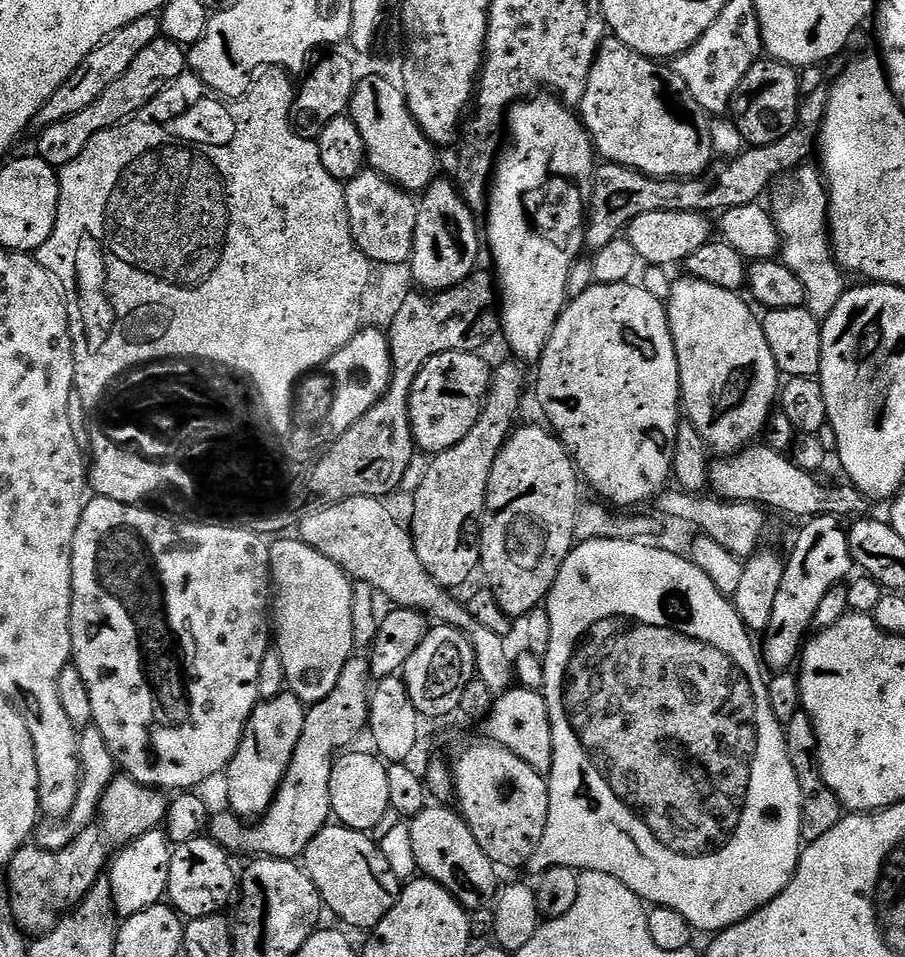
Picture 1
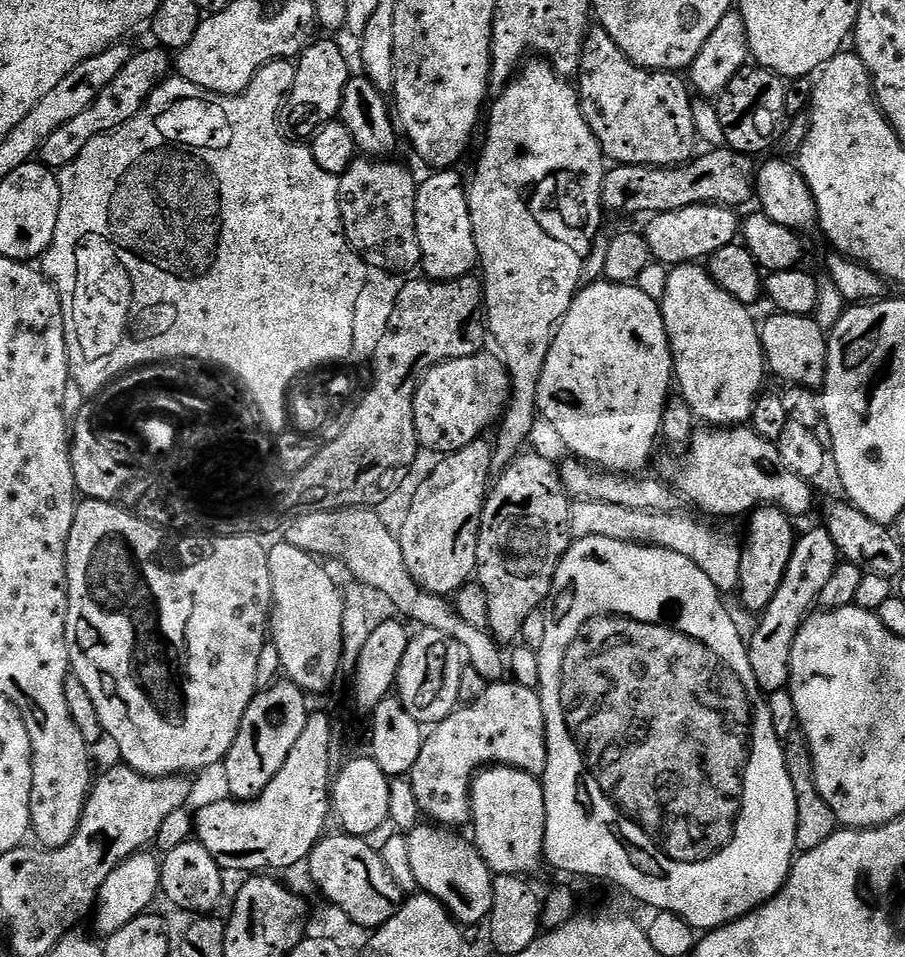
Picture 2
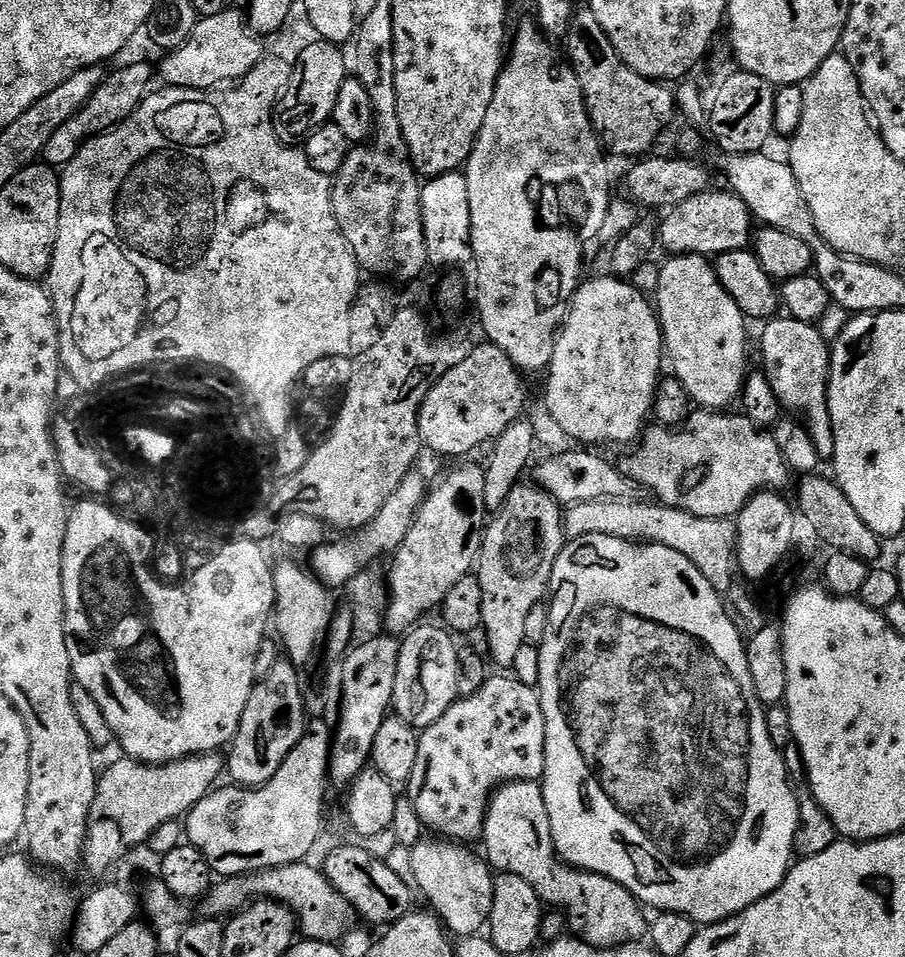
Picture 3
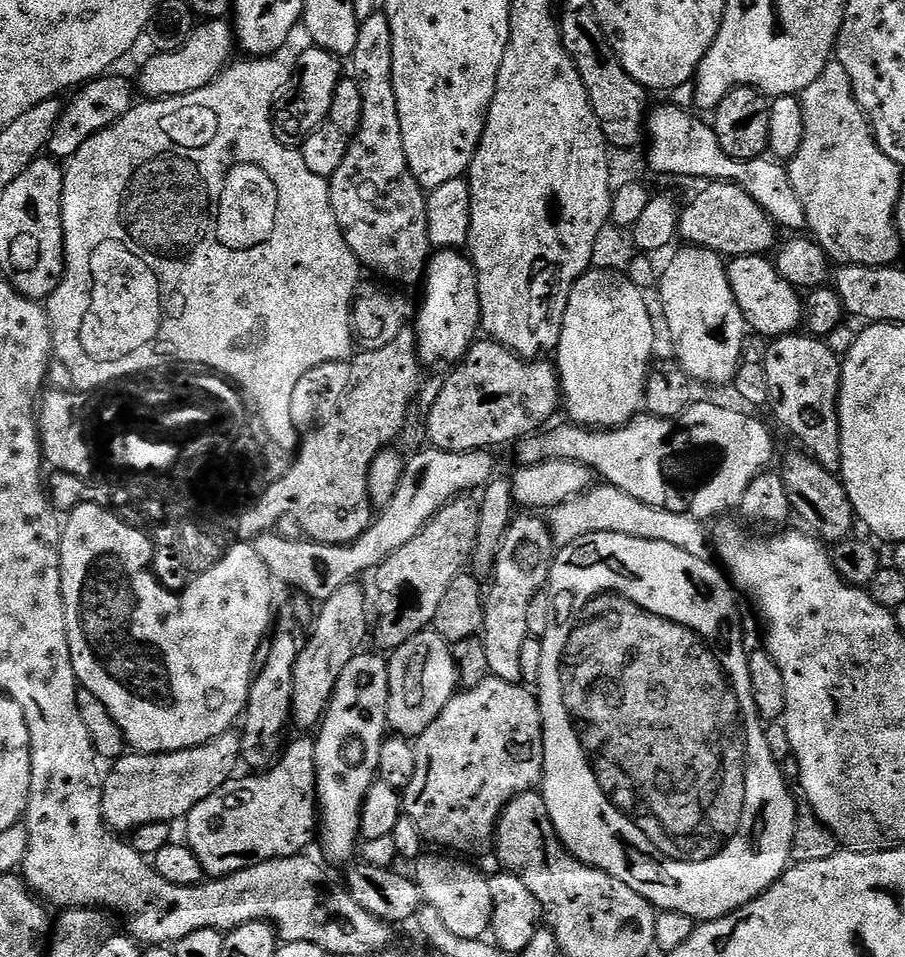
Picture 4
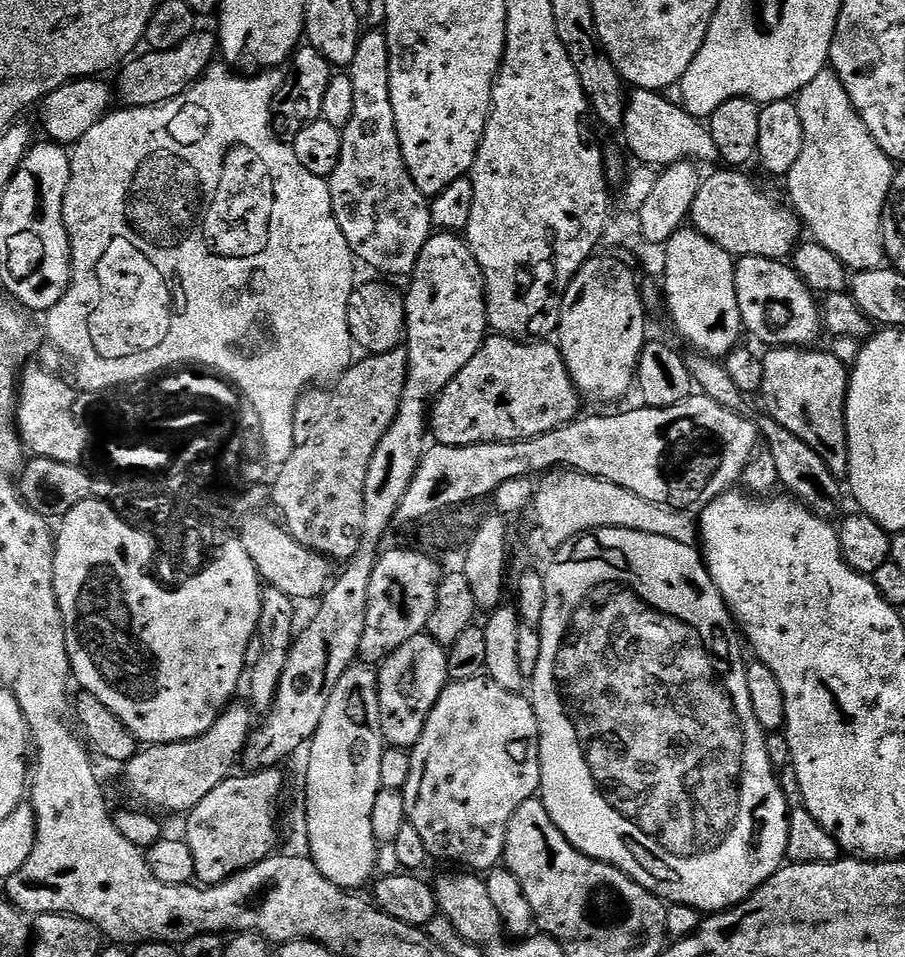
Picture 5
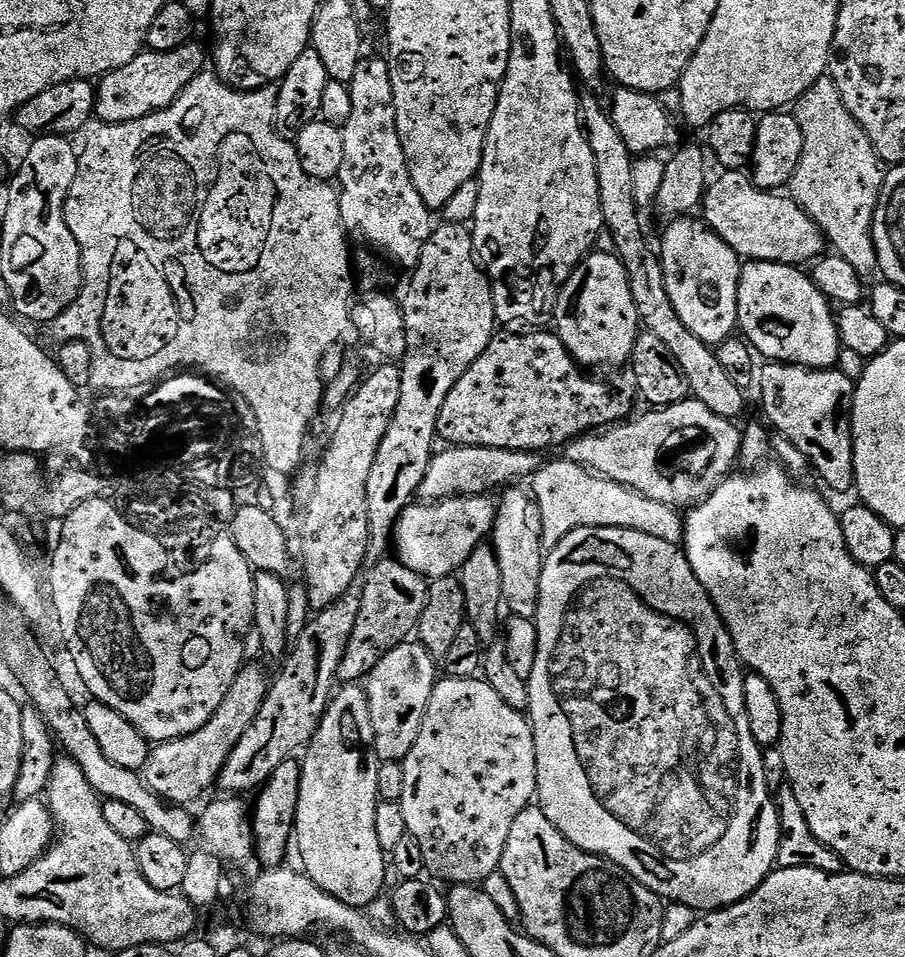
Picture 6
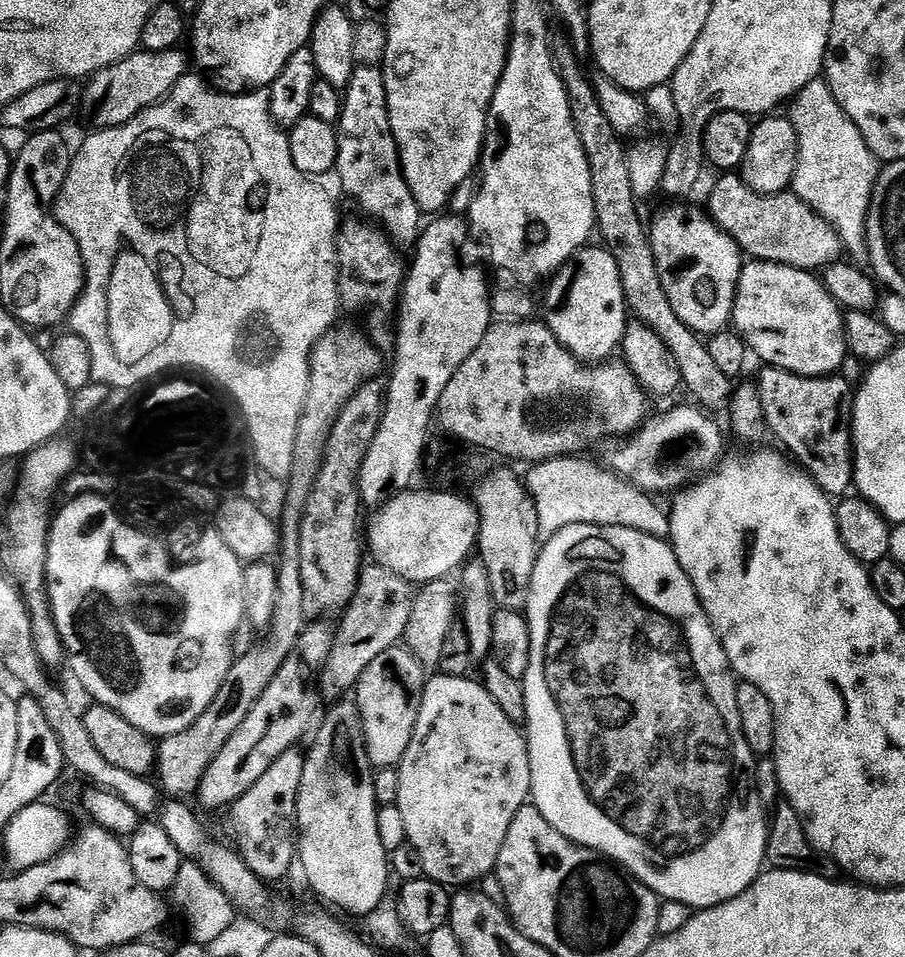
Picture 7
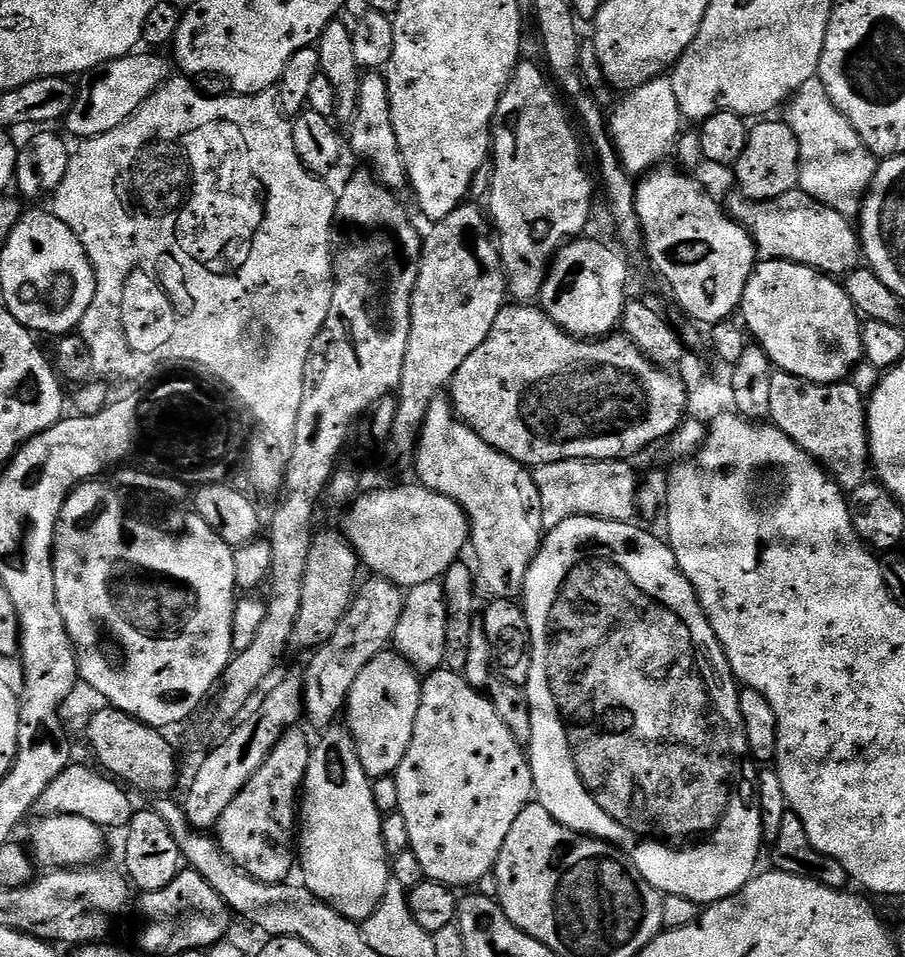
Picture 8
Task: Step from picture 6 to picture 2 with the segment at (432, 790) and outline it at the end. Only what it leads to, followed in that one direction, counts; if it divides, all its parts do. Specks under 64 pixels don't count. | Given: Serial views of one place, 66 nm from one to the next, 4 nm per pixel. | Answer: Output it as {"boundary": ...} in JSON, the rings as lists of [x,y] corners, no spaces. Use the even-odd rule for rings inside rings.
{"boundary":[[[492,682],[478,702],[457,707],[425,735],[422,754],[414,762],[410,779],[421,813],[437,825],[460,830],[472,818],[472,782],[477,772],[485,766],[503,766],[540,778],[547,761],[540,692],[515,682]]]}

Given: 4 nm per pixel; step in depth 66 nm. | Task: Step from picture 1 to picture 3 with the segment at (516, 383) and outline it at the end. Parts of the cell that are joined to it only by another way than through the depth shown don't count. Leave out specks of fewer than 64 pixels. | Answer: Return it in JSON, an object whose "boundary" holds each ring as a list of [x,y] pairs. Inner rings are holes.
{"boundary":[[[464,464],[461,468],[456,468],[453,470],[449,476],[444,476],[436,485],[431,485],[430,491],[425,495],[424,501],[420,509],[416,511],[416,516],[412,520],[412,525],[410,530],[406,534],[406,538],[402,542],[402,546],[396,549],[394,555],[391,557],[390,563],[392,563],[392,573],[386,577],[386,587],[390,595],[387,597],[386,613],[384,616],[384,624],[389,633],[392,634],[407,634],[412,631],[413,628],[417,627],[421,623],[420,620],[424,615],[427,614],[431,608],[439,609],[444,603],[447,594],[450,590],[454,589],[454,586],[458,582],[461,582],[462,578],[466,578],[470,573],[477,567],[478,557],[480,554],[480,541],[484,535],[484,530],[486,527],[486,517],[489,515],[489,508],[486,506],[486,478],[484,477],[484,468],[481,465],[476,464]]]}

